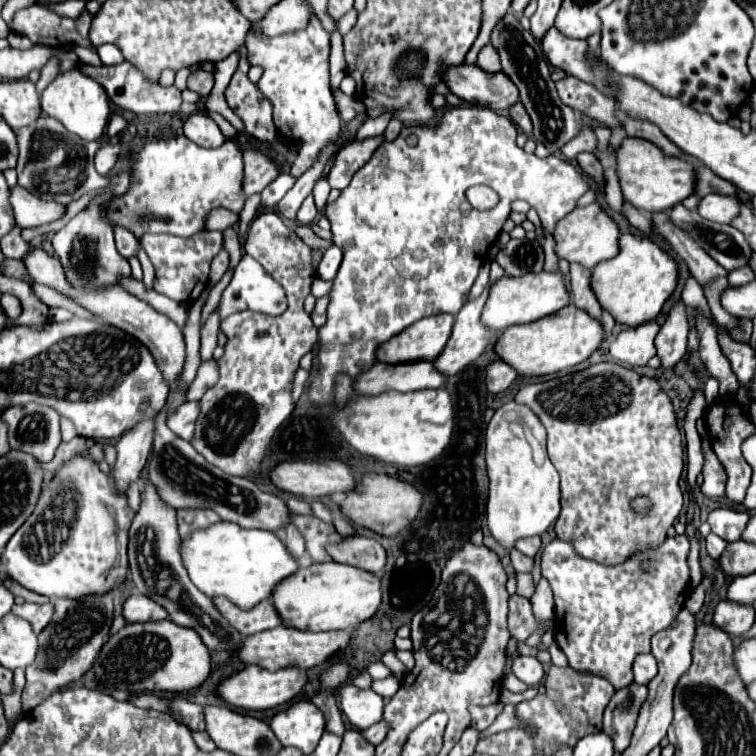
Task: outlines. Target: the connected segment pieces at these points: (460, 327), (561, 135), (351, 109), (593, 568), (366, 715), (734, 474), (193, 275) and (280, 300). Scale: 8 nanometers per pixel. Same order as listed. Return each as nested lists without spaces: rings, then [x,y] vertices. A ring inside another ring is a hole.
[[[493,262],[493,264],[491,264],[491,278],[489,278],[489,284],[487,284],[487,288],[483,290],[483,294],[481,294],[479,298],[467,302],[467,304],[463,306],[463,310],[455,316],[455,326],[453,326],[453,332],[451,332],[451,340],[447,342],[447,346],[445,346],[445,350],[439,354],[439,358],[433,362],[435,368],[439,368],[439,372],[443,372],[445,376],[457,374],[457,372],[463,370],[469,362],[473,362],[475,358],[479,358],[479,356],[485,352],[485,348],[487,348],[487,344],[489,344],[489,340],[487,340],[487,332],[489,332],[489,330],[487,330],[487,326],[483,326],[483,322],[481,322],[481,312],[483,312],[483,306],[485,306],[485,302],[487,302],[487,292],[489,292],[489,288],[495,284],[495,280],[499,280],[499,278],[503,278],[503,276],[505,276],[505,270],[503,270],[497,262]]]
[[[507,12],[499,20],[499,24],[491,32],[491,44],[499,52],[503,72],[519,88],[521,104],[525,106],[525,110],[533,122],[533,138],[537,142],[541,142],[549,152],[555,152],[555,150],[563,148],[569,140],[579,136],[585,126],[575,118],[575,110],[571,110],[571,106],[563,104],[563,100],[559,98],[559,94],[555,90],[555,82],[549,76],[549,70],[547,70],[549,64],[543,58],[539,40],[519,24],[519,18],[515,14]]]
[[[343,92],[337,94],[337,108],[343,120],[353,120],[361,114],[365,114],[363,110],[363,102],[357,96],[345,96]]]
[[[667,536],[663,544],[653,546],[651,550],[639,550],[631,554],[633,558],[621,562],[621,566],[607,566],[589,558],[583,558],[575,552],[567,540],[551,540],[541,554],[541,574],[549,580],[555,594],[555,640],[565,652],[569,666],[573,670],[587,670],[591,674],[607,678],[615,690],[633,682],[631,664],[637,654],[651,650],[651,636],[659,630],[671,626],[679,610],[685,604],[685,598],[691,592],[689,586],[689,550],[691,542],[687,536]]]
[[[351,682],[339,688],[339,704],[341,704],[341,712],[359,732],[377,724],[383,716],[383,706],[385,706],[383,698],[375,694],[371,688],[361,690]]]
[[[717,400],[709,412],[705,412],[705,426],[707,426],[707,434],[709,434],[709,440],[711,440],[711,448],[713,452],[717,454],[719,462],[723,464],[725,472],[727,472],[727,498],[731,498],[733,502],[743,502],[745,498],[745,492],[749,488],[749,482],[751,482],[751,466],[747,464],[747,460],[743,458],[741,454],[741,444],[747,436],[751,436],[755,432],[755,426],[753,422],[739,410],[739,406],[735,404],[725,404],[723,406],[723,400]]]
[[[201,230],[199,234],[193,234],[191,238],[179,238],[171,234],[145,234],[141,238],[141,246],[145,248],[149,260],[155,266],[153,288],[175,302],[191,304],[199,298],[199,294],[209,282],[209,266],[211,266],[211,260],[223,248],[223,232]]]
[[[245,254],[235,268],[233,280],[229,282],[229,286],[225,288],[225,292],[221,296],[221,302],[217,306],[217,314],[219,314],[219,320],[221,320],[221,318],[227,318],[233,312],[241,312],[241,310],[247,310],[251,306],[253,306],[255,312],[265,312],[265,314],[277,316],[287,308],[287,300],[285,300],[283,288],[263,270],[263,266]]]

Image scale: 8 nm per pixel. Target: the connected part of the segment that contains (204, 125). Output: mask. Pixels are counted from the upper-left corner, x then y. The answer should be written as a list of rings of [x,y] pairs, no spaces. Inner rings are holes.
[[[193,112],[187,118],[183,130],[189,140],[193,140],[195,144],[199,144],[203,148],[217,148],[225,140],[219,126],[205,112]]]

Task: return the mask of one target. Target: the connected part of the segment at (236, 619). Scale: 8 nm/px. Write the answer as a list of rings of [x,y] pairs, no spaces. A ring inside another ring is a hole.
[[[217,596],[215,606],[219,608],[219,612],[231,622],[233,628],[237,628],[243,636],[251,636],[269,628],[277,628],[283,624],[283,618],[279,616],[279,612],[273,606],[273,600],[263,600],[259,602],[259,606],[251,608],[251,610],[239,610],[231,600]]]

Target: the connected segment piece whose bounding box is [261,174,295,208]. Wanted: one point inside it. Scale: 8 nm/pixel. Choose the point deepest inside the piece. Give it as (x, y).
(274, 192)

